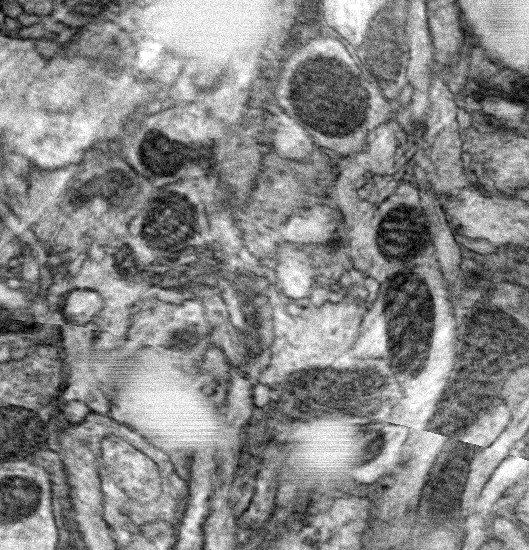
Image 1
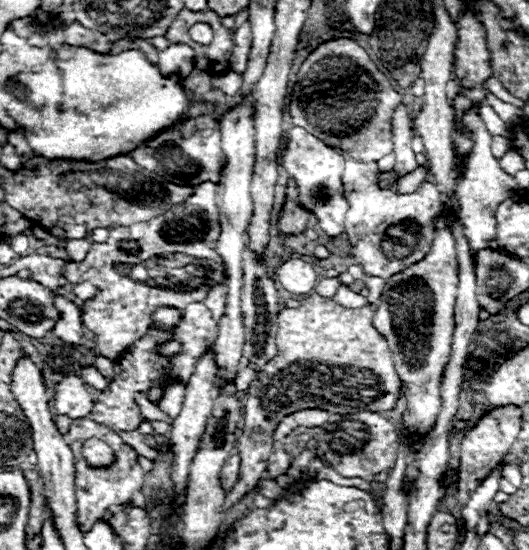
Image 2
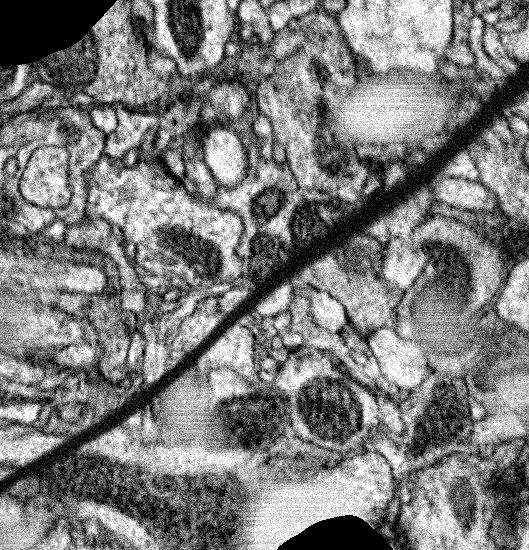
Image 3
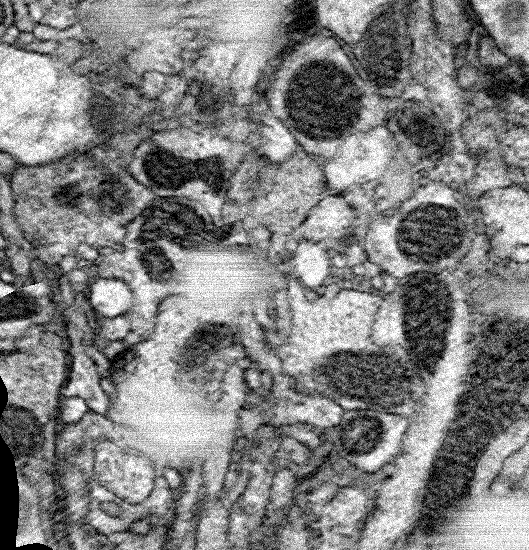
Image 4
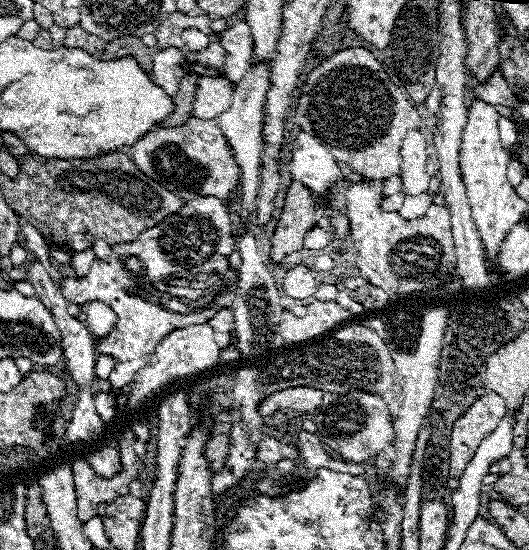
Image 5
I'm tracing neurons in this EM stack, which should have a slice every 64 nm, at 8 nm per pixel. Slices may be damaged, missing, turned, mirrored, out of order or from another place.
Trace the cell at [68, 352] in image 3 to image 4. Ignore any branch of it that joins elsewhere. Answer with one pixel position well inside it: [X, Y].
[282, 492]

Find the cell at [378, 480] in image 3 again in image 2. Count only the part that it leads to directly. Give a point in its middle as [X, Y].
[525, 226]

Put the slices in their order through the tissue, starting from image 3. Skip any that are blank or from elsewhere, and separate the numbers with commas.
3, 4, 1, 5, 2

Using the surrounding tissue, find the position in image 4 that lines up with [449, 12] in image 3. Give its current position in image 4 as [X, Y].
[26, 54]

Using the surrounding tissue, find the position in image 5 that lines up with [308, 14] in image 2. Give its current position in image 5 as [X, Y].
[321, 24]

